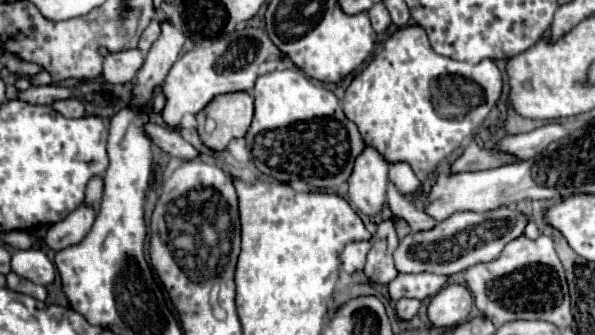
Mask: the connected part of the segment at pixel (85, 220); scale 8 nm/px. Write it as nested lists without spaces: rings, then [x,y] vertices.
[[[81,204],[65,220],[49,226],[49,230],[45,234],[45,244],[49,248],[53,248],[55,252],[69,248],[73,244],[79,244],[91,230],[91,226],[95,222],[95,214],[97,214],[97,208]]]

